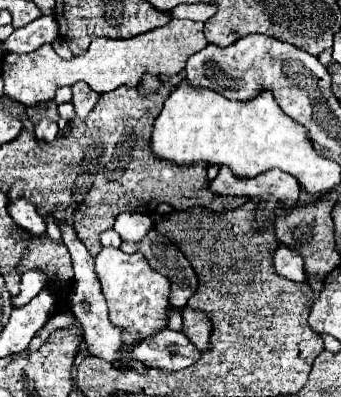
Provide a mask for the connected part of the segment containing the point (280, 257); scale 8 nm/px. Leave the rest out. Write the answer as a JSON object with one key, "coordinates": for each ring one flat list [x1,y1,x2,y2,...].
{"coordinates":[[279,246,273,256,273,266,279,276,285,276,287,280,293,282,307,282,305,270,303,270,303,260,299,254,289,250,287,246]]}

